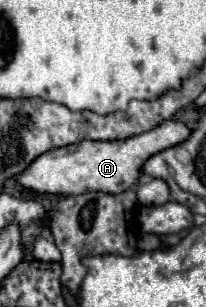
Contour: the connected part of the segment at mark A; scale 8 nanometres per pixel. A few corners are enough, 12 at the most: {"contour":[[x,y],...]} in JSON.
{"contour":[[182,122],[48,150],[16,176],[38,194],[120,194],[184,142]]}

